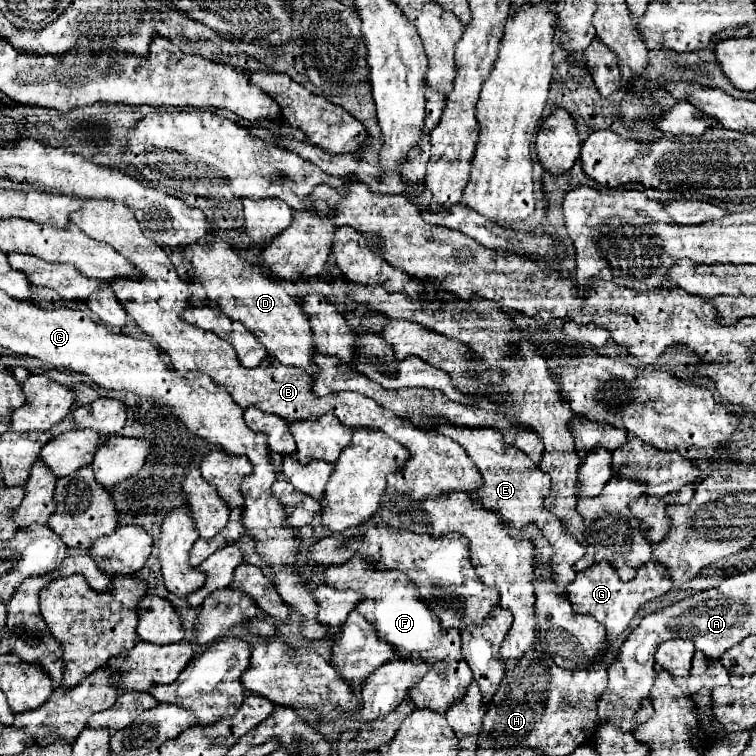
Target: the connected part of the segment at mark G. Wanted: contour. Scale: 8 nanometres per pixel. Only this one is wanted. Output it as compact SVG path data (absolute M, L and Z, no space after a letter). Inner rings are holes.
M608 561L590 565L586 571L580 571L576 575L576 579L568 585L574 613L592 615L592 617L596 617L596 621L600 621L606 627L606 645L604 645L606 651L610 651L614 641L628 629L628 623L636 617L638 609L646 601L664 595L668 589L670 589L668 581L666 581L666 577L662 577L662 569L658 569L658 565L654 565L654 561L648 561L644 567L640 567L638 575L630 581L630 585L620 583L620 577L616 575L616 571L610 567Z

